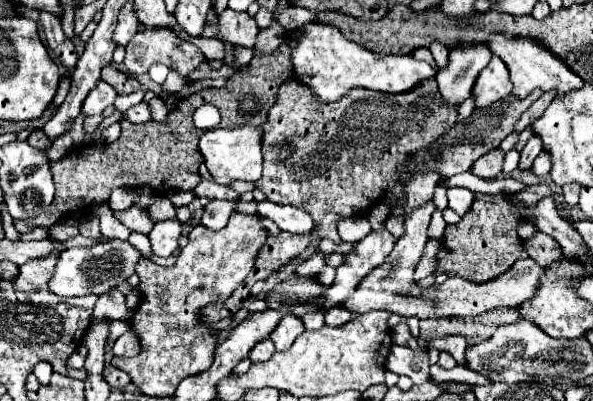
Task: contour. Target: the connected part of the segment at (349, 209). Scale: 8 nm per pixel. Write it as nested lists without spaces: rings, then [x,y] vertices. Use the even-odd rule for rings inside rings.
[[[286,80],[278,90],[278,100],[268,112],[268,122],[264,124],[264,172],[256,182],[270,202],[290,204],[308,212],[316,224],[316,234],[288,234],[268,236],[262,246],[254,268],[246,278],[246,286],[240,286],[230,300],[214,302],[204,308],[204,318],[218,322],[240,310],[246,300],[250,286],[258,280],[266,280],[276,274],[280,266],[306,250],[312,240],[330,238],[340,244],[338,218],[340,216],[362,216],[380,198],[382,190],[396,184],[400,174],[398,168],[408,156],[428,150],[432,142],[444,136],[456,122],[456,108],[442,106],[436,80],[426,80],[406,94],[384,94],[370,92],[364,88],[352,88],[344,98],[332,104],[318,102],[316,94],[308,90],[302,82]],[[284,142],[292,144],[292,156],[284,162],[278,160],[278,150]]]

